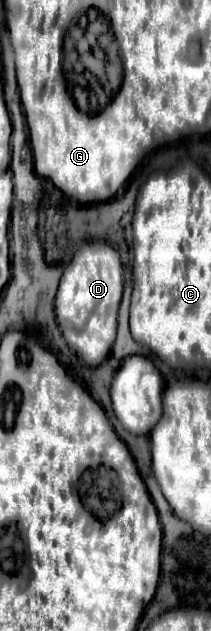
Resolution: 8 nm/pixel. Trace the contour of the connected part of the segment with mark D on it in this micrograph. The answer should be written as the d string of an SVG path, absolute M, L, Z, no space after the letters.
M86 242L62 274L56 294L56 320L66 344L88 364L100 366L116 340L118 306L122 300L122 262L108 242Z

